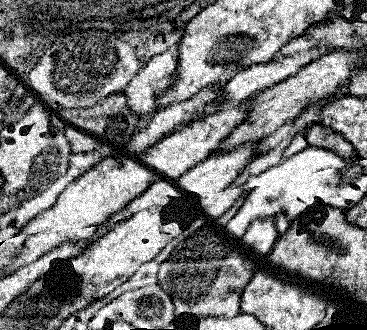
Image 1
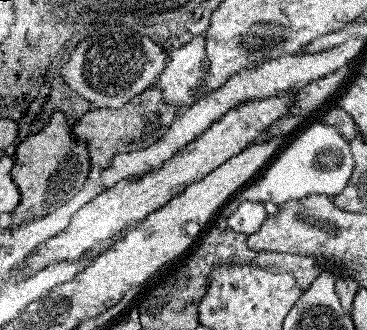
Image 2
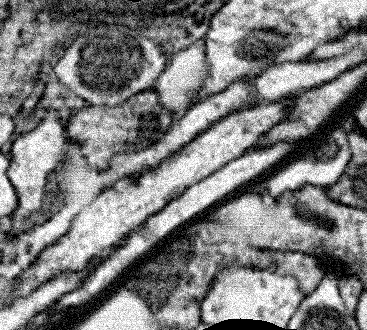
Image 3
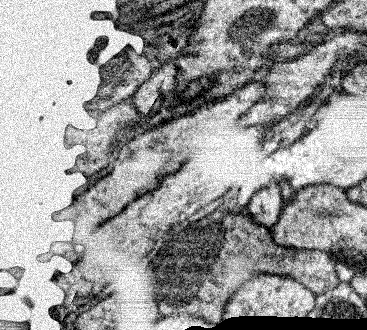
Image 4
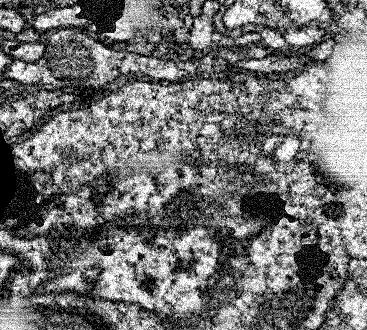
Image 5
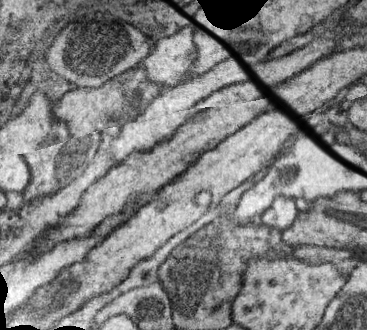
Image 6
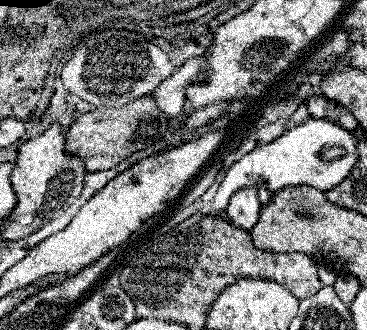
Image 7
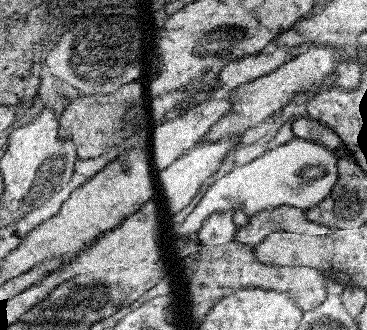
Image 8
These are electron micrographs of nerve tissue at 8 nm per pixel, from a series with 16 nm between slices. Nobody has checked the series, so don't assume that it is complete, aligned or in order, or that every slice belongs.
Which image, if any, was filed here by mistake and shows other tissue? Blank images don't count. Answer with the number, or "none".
5

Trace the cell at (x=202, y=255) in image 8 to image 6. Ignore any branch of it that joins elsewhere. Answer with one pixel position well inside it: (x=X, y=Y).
(x=203, y=277)

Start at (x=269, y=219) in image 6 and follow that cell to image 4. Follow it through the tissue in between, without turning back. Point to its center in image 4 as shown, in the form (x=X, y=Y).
(x=266, y=206)

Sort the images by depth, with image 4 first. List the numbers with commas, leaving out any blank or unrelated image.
4, 7, 8, 1, 3, 2, 6

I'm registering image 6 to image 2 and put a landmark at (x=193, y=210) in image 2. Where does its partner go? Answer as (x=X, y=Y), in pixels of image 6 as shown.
(x=206, y=180)

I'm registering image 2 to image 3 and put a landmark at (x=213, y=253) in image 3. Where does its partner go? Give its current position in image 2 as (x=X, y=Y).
(x=211, y=255)

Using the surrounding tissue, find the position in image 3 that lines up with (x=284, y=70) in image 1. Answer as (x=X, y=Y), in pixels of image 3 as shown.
(x=320, y=74)

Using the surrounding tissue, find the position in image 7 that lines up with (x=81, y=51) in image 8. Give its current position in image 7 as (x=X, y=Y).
(x=93, y=64)

